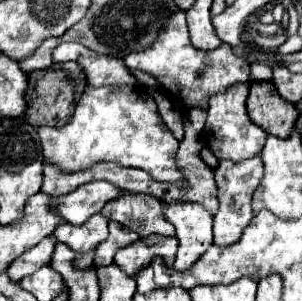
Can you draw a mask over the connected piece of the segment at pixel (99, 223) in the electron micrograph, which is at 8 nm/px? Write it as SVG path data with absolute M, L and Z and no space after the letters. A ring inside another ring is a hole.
M95 214L81 226L73 226L73 224L65 222L65 224L57 226L57 230L53 234L59 242L67 244L71 250L87 252L107 238L107 222L109 222L107 218L103 218L101 214Z

